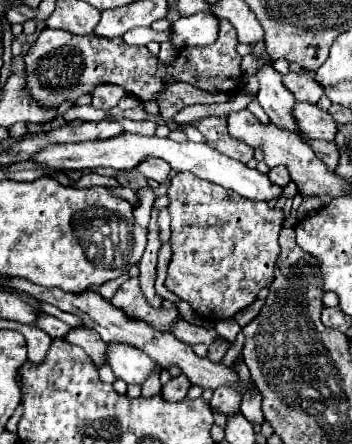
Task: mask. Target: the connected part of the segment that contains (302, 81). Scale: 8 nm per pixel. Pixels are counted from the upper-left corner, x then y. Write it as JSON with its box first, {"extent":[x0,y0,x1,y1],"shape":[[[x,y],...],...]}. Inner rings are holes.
{"extent":[283,72,323,104],"shape":[[[289,72],[283,78],[283,84],[299,102],[317,104],[319,98],[323,96],[323,88],[319,88],[319,84],[315,84],[313,76],[315,76],[315,72],[303,72],[303,74]]]}

